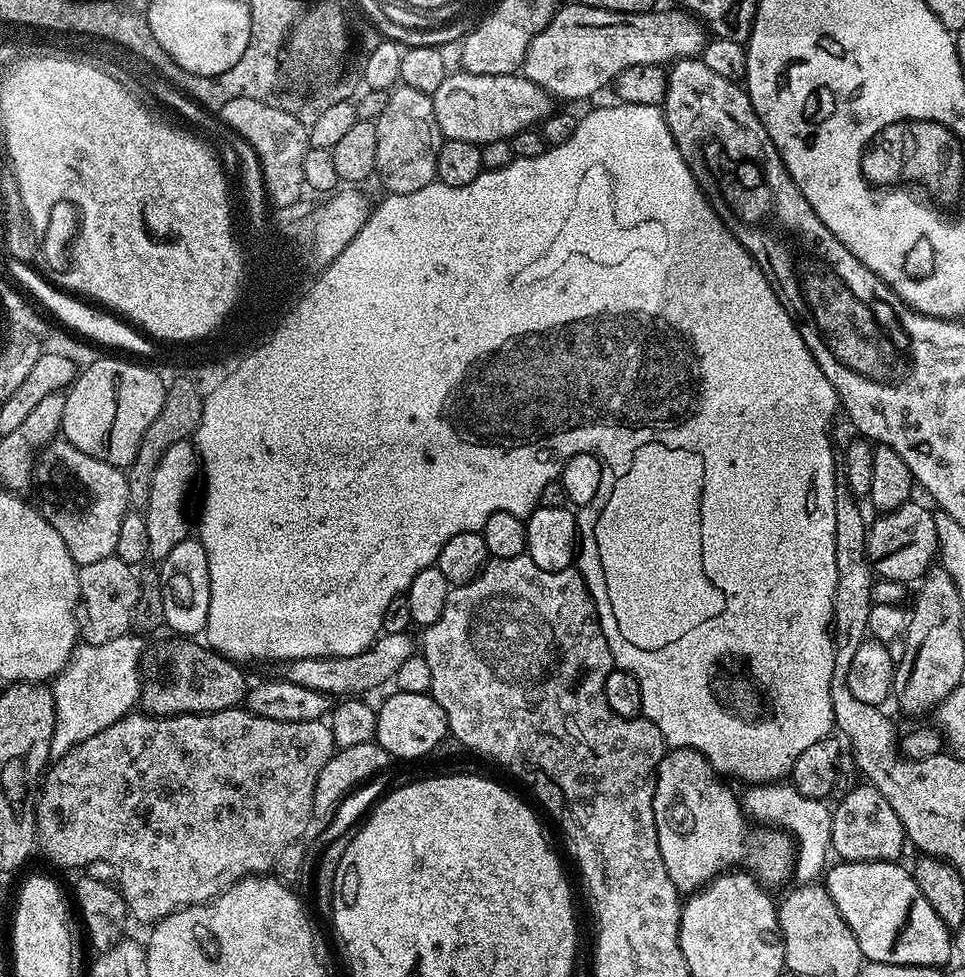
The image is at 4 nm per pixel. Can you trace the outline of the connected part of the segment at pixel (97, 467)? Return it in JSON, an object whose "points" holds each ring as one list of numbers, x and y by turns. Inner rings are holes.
{"points":[[57,438,40,451,34,476,44,499,42,511,54,530,62,534,62,542,66,542,66,550,70,550,78,566,115,553,122,518,130,511,128,477,121,469,84,454,66,439]]}

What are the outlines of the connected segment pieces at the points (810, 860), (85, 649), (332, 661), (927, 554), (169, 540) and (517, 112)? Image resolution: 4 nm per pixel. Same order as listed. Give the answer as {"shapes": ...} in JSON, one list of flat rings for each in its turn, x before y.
{"shapes":[[[788,782,751,785,745,792,742,796,742,807,753,821,779,827,792,836,795,842,793,875,796,882,801,884,817,881,827,865,826,858,831,851,831,807,824,800,803,796]],[[125,634,101,644,81,643,72,652,70,662,58,677,58,727,52,735,53,757,66,755,74,746,86,742,86,738,94,738,106,726,114,726,114,722,137,707,146,643,143,635,132,635]],[[408,632,381,635,362,654,353,657,322,657,290,660,283,665,283,679,297,686,306,686,306,690,318,690,329,698,350,698,355,694,368,694,371,688,380,688,396,675,398,666,406,662,417,651,418,644,411,640]],[[909,502,893,512,877,515,877,520,867,525,868,560,873,573,881,580,896,580,903,585,907,585,908,580,919,581,937,559,940,540,935,533,933,509,916,503]],[[191,439,174,442,166,454,162,454,162,462,158,462,158,470,154,470,154,482,150,482,150,502,143,509,146,522,146,534,149,535,149,557,159,562,178,546,178,542,189,539,188,532,188,495,192,492,192,483,197,483,201,471,200,457,196,454,196,445]],[[456,70,444,79,442,86,438,86,436,92,431,93,431,98,434,118,438,118,440,134,444,140,470,142,481,146,499,140,511,141,514,134,518,134,523,128,539,125,540,121,545,120,554,111,553,97,534,82,526,79,523,74,503,76,502,74,470,74,463,70]]]}

